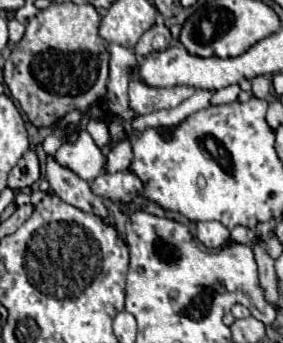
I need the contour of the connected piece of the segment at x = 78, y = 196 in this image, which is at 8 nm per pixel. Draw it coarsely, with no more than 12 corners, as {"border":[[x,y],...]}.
{"border":[[47,156],[45,180],[67,204],[111,222],[89,182]]}

